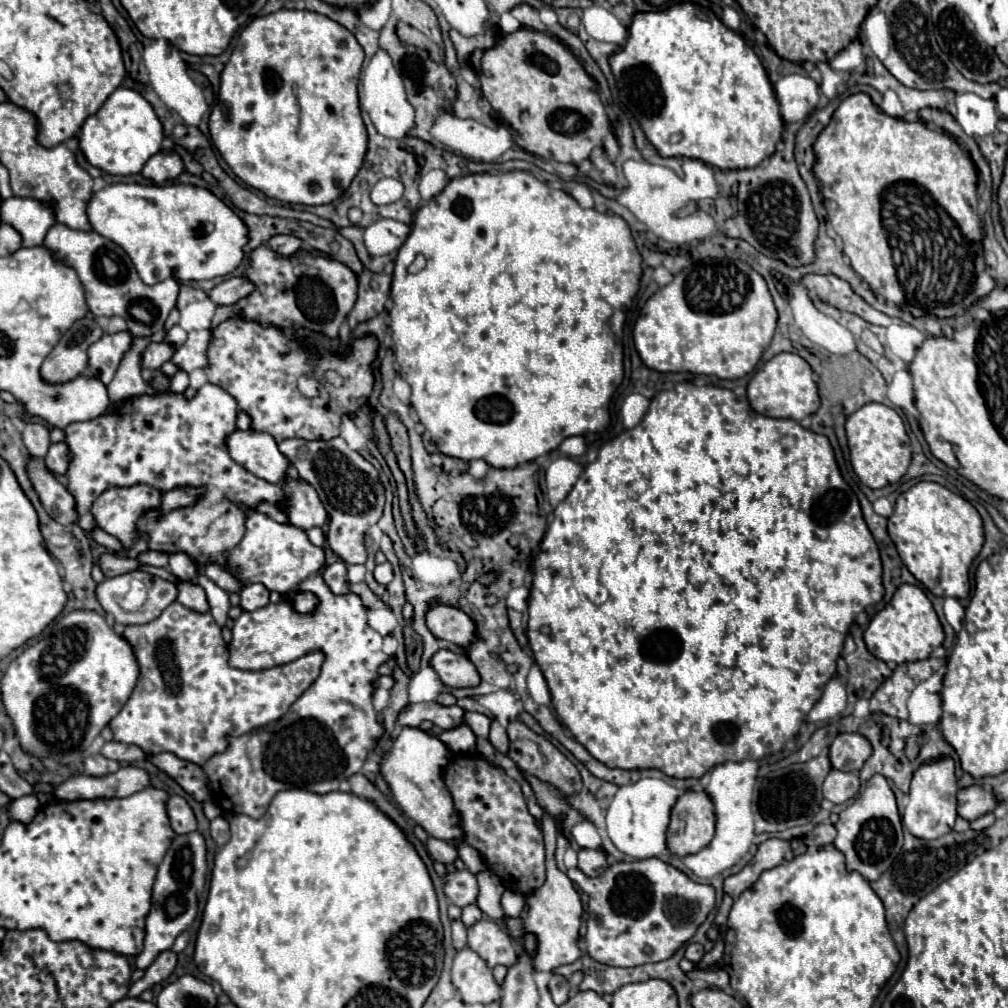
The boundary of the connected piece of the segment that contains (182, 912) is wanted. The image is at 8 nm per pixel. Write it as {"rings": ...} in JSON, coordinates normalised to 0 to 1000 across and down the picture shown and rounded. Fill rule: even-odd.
{"rings":[[[188,825],[188,827],[180,827],[170,835],[168,845],[164,847],[156,871],[154,871],[154,879],[152,879],[152,901],[146,909],[146,929],[144,929],[144,940],[142,944],[136,948],[134,958],[144,962],[148,960],[148,956],[152,956],[152,952],[168,942],[174,935],[174,931],[184,925],[193,909],[195,909],[195,889],[197,885],[203,881],[203,869],[205,869],[205,839],[203,839],[203,831],[197,825]]]}

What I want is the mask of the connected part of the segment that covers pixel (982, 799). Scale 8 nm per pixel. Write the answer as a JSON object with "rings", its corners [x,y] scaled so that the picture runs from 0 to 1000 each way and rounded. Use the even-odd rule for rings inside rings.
{"rings":[[[971,778],[953,782],[949,786],[949,808],[961,815],[965,815],[971,810],[977,810],[979,806],[985,806],[989,798],[991,794],[987,792],[987,788],[975,784],[975,780]]]}

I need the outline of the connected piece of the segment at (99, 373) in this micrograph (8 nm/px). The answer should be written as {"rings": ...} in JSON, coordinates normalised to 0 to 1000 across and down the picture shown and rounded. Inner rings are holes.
{"rings":[[[128,329],[102,331],[102,335],[88,343],[88,367],[102,381],[108,381],[118,365],[122,351],[128,347],[132,333]]]}

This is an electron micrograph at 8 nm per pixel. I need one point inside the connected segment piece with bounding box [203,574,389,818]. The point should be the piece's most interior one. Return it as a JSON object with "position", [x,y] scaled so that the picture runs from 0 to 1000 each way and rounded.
{"position":[322,732]}

